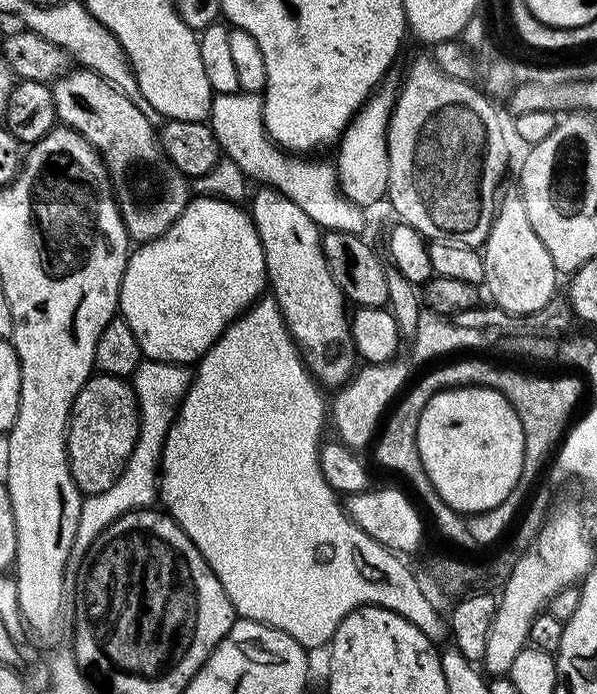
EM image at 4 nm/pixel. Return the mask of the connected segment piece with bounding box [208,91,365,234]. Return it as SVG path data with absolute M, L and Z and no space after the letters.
M238 91L234 95L217 93L211 104L208 123L218 138L223 155L236 162L245 176L265 187L278 190L290 198L322 230L363 233L364 212L361 205L344 197L333 163L310 160L311 157L285 152L268 138L264 126L263 99L253 92Z

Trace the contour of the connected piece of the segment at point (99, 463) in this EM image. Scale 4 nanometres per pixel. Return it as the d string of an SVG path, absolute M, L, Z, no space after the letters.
M103 374L89 376L82 390L74 398L72 415L68 418L68 466L81 493L101 492L114 486L134 450L138 433L140 433L140 413L136 407L136 392L131 383L123 376Z

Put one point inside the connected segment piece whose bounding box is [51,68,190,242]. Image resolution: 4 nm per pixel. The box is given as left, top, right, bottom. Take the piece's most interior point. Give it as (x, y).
(151, 193)

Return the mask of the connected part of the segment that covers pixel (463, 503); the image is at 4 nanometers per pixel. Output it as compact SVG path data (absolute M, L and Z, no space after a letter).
M469 386L467 388L443 388L438 394L434 394L434 398L430 398L430 402L426 402L426 406L418 418L416 445L418 446L420 461L430 478L432 488L455 512L461 514L485 512L501 504L510 494L510 490L514 490L514 486L519 484L520 475L524 469L524 431L522 430L522 422L518 418L518 414L514 410L512 403L502 393L493 388L478 388L475 386Z

